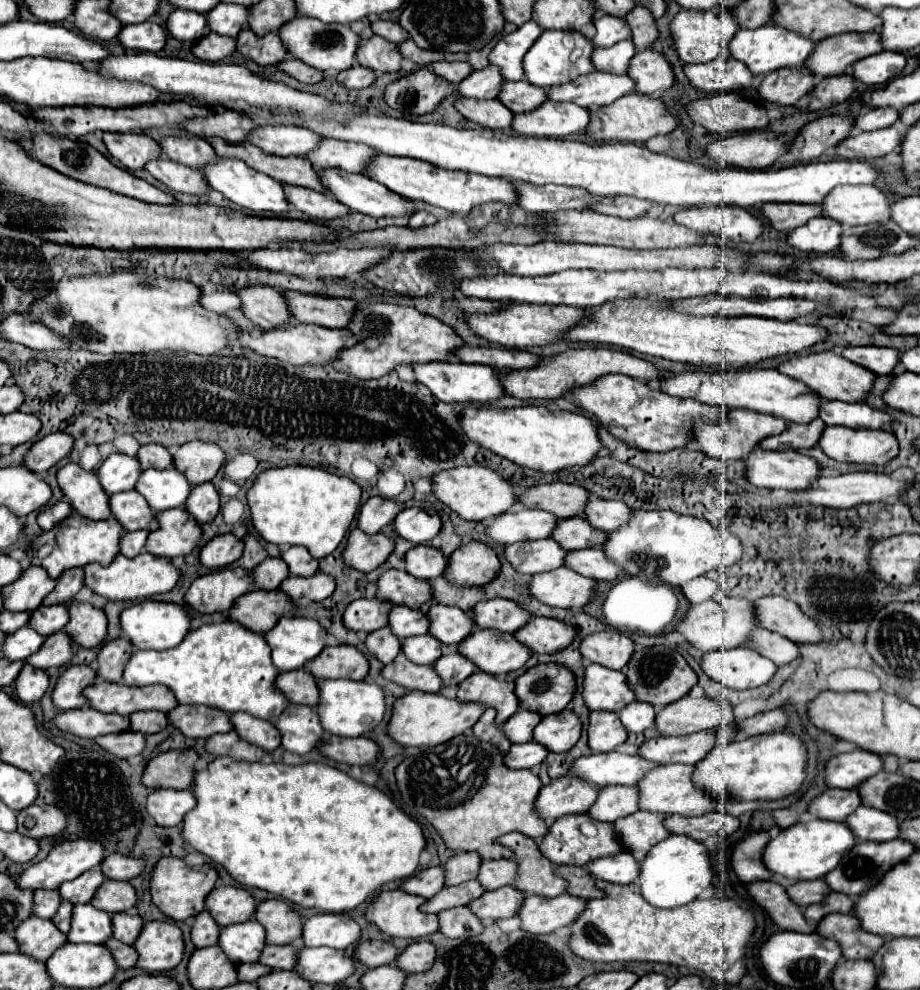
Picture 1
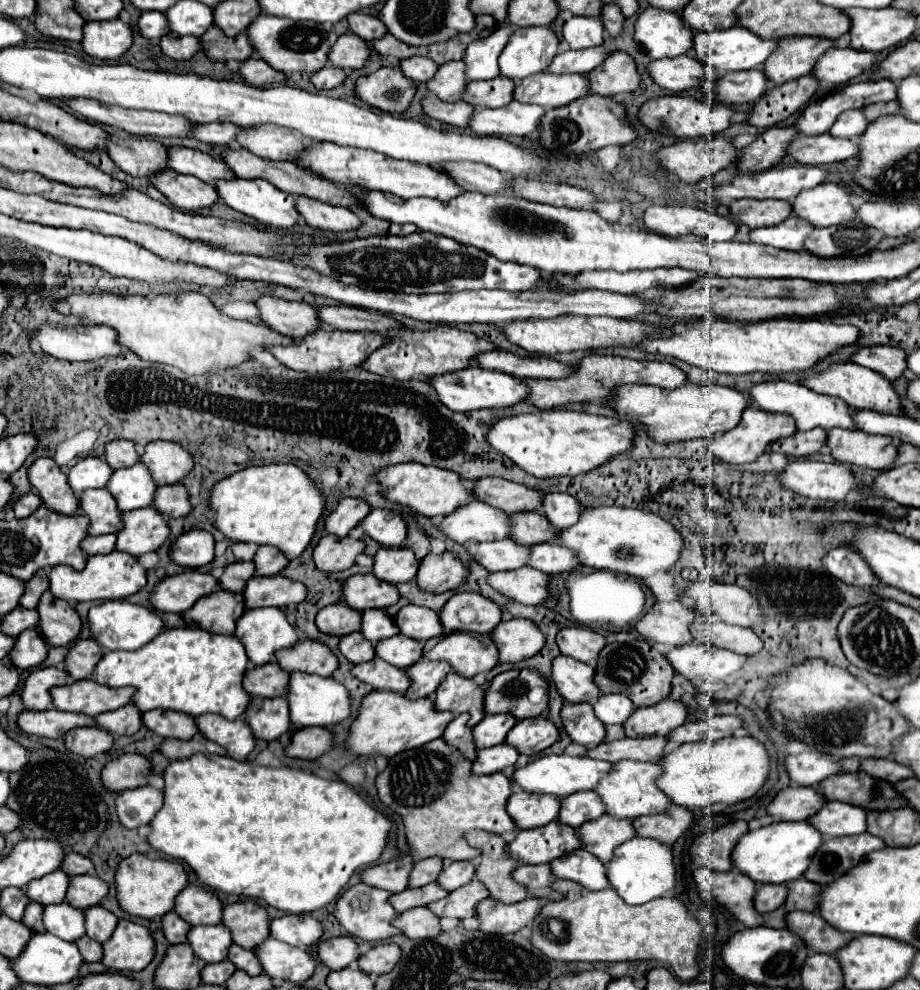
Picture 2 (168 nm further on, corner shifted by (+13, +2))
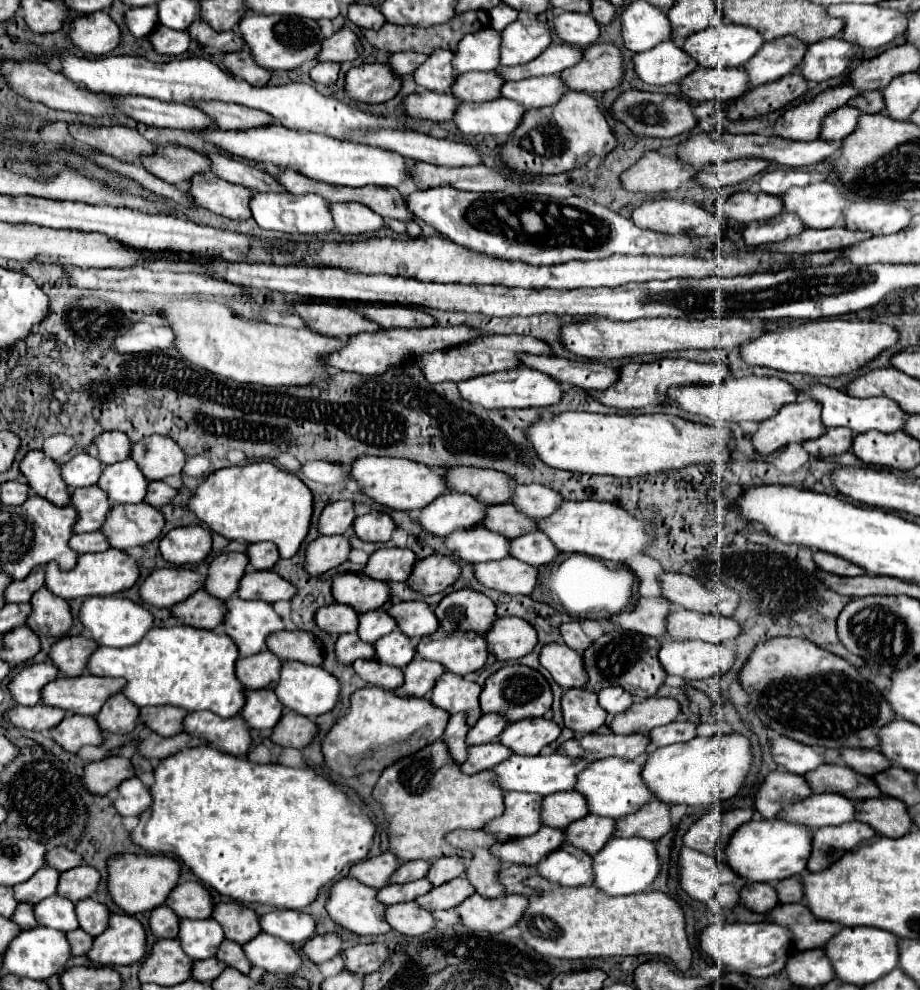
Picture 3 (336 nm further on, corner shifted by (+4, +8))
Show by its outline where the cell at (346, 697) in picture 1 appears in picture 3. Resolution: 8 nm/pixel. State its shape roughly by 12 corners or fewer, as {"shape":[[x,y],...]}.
{"shape":[[283,661],[273,691],[285,709],[317,717],[339,681],[323,667]]}

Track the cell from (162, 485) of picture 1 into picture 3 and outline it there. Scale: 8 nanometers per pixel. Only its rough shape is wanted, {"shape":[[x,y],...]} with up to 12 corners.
{"shape":[[133,459],[107,465],[97,485],[111,505],[141,503],[149,481]]}

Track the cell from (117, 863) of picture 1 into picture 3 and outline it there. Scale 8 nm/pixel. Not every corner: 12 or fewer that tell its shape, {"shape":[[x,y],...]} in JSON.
{"shape":[[53,847],[45,865],[61,871],[81,865],[71,849]]}

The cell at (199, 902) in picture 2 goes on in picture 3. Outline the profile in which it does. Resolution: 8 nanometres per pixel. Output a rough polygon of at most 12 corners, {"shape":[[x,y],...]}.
{"shape":[[197,881],[179,883],[165,905],[181,919],[213,913],[209,891]]}

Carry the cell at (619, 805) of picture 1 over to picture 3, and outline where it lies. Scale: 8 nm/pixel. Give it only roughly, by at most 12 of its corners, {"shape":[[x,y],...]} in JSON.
{"shape":[[575,791],[547,795],[541,823],[565,829],[585,817],[585,801]]}

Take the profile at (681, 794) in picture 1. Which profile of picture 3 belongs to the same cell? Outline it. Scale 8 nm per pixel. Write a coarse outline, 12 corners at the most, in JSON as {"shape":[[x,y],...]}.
{"shape":[[607,757],[577,775],[589,813],[631,815],[651,799],[641,761]]}

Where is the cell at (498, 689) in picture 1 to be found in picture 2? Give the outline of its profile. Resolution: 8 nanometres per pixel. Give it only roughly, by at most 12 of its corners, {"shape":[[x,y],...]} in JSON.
{"shape":[[454,671],[436,689],[436,711],[470,713],[476,727],[484,689]]}

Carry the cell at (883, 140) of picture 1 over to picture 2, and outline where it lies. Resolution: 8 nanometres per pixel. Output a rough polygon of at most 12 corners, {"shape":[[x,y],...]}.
{"shape":[[800,135],[792,157],[826,165],[860,153],[858,139]]}

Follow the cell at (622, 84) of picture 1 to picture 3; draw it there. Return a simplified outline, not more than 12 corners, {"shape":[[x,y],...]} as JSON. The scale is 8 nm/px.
{"shape":[[559,75],[507,81],[501,97],[525,109],[557,103]]}

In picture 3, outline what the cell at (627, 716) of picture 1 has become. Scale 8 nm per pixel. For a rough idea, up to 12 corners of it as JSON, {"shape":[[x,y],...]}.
{"shape":[[621,687],[601,689],[599,705],[609,715],[627,711],[633,703]]}

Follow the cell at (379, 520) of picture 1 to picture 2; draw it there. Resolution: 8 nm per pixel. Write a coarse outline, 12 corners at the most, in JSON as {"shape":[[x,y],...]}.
{"shape":[[346,497],[328,515],[326,531],[346,537],[368,513],[364,499]]}

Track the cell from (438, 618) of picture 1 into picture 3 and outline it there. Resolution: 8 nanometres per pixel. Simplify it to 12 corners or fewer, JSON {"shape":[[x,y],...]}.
{"shape":[[423,601],[395,603],[387,611],[411,639],[437,631],[433,609]]}

